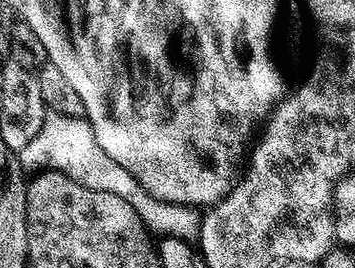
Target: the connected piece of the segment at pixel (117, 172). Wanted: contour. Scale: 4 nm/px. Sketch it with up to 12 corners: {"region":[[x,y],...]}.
{"region":[[47,112],[17,150],[23,170],[62,173],[124,199],[155,238],[199,240],[195,206],[144,191],[85,117]]}

